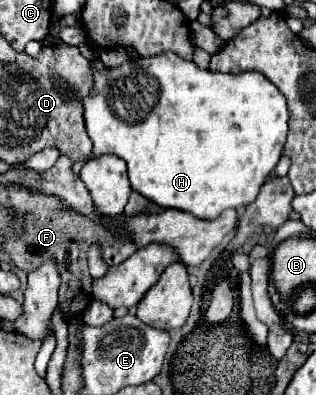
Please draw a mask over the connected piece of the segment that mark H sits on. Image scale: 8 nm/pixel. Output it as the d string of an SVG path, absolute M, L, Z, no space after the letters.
M165 51L161 55L153 55L153 57L135 55L135 57L131 57L129 61L121 63L117 67L105 67L105 71L95 71L93 73L93 87L91 87L87 97L81 97L81 103L83 103L85 129L87 129L87 135L93 141L93 151L89 153L89 157L83 159L83 163L87 163L89 159L95 159L99 155L113 153L127 163L129 181L131 181L131 187L137 193L141 193L143 197L151 199L153 203L157 203L165 209L179 209L179 211L191 213L191 215L201 217L201 219L215 219L225 209L237 209L237 207L253 203L257 199L257 193L259 193L261 185L267 181L269 173L275 169L275 165L281 157L281 149L285 145L285 137L287 137L289 111L287 111L285 97L261 73L257 73L257 71L245 71L245 73L237 73L237 75L233 75L233 73L213 73L209 69L197 69L197 65L193 61L181 59L179 55L173 55L171 51L169 53Z

